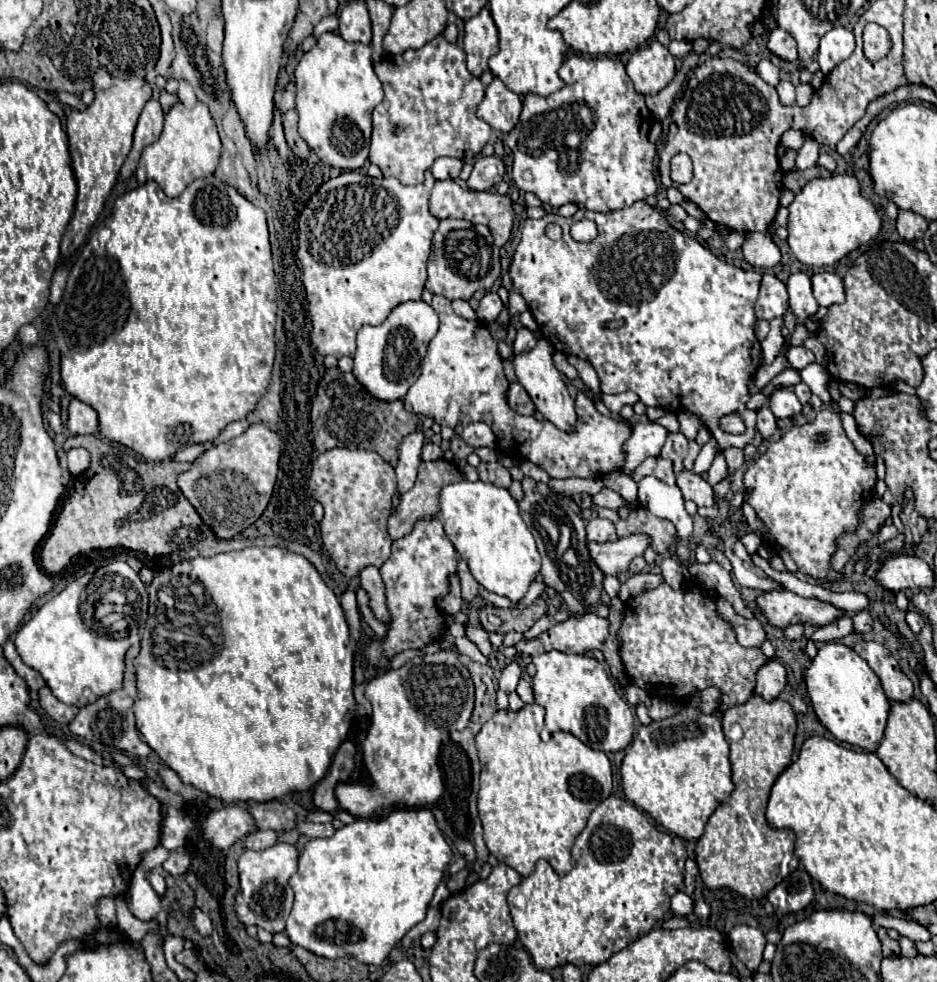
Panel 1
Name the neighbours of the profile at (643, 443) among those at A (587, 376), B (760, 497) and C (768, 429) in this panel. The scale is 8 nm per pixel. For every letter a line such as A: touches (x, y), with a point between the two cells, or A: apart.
A: apart
B: apart
C: apart

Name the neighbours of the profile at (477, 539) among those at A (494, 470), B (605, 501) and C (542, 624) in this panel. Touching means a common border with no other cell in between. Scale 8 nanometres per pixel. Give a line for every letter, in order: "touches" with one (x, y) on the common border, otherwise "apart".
A: touches (494, 484)
B: apart
C: apart

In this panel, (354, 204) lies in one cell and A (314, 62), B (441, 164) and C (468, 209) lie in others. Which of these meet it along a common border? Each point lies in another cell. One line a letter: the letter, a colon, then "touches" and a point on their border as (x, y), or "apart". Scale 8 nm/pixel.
A: touches (349, 169)
B: touches (432, 174)
C: touches (428, 204)

